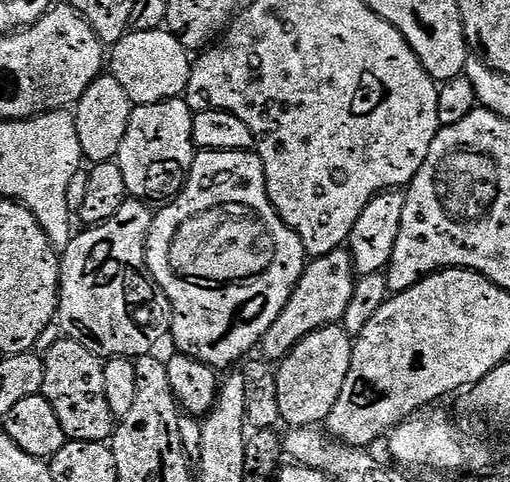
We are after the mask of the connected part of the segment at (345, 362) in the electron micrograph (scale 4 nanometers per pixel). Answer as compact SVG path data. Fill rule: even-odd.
M341 324L325 325L320 331L305 337L276 369L281 420L290 427L321 426L344 391L352 362L354 341Z

